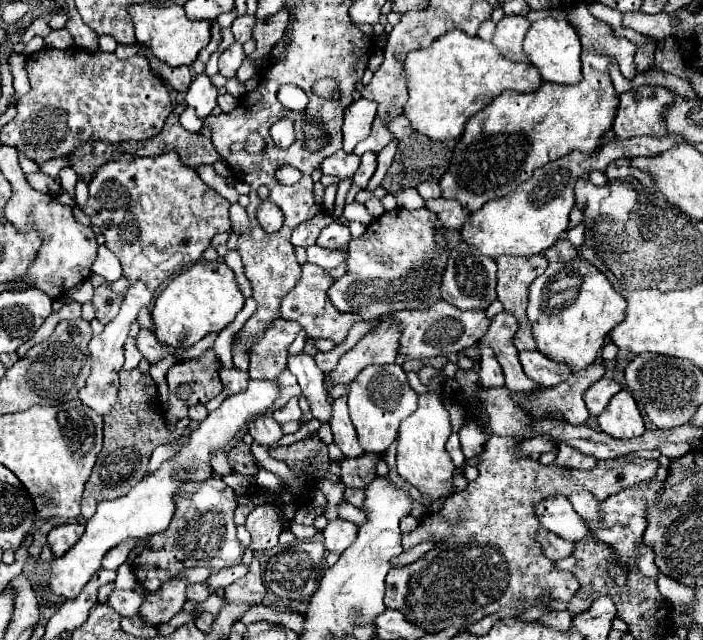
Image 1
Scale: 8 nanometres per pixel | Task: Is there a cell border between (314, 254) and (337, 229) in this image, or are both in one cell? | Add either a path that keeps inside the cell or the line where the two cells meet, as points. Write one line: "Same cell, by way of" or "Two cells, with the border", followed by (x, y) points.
Two cells, with the border (317, 244), (319, 245), (319, 247), (324, 247), (328, 250), (347, 251)

